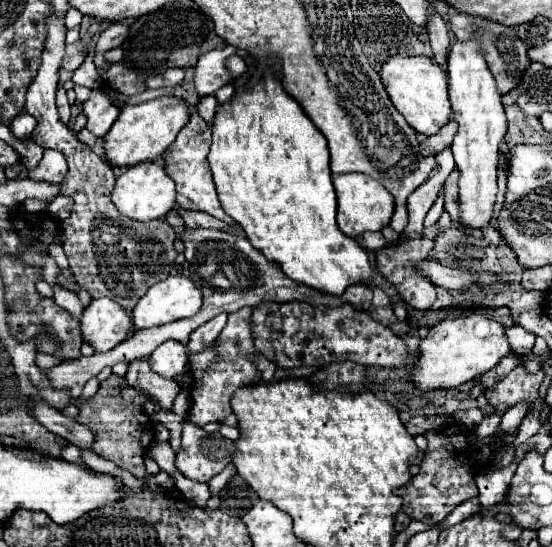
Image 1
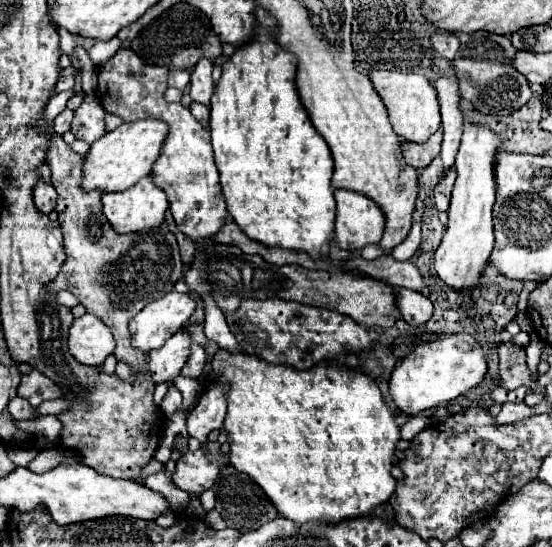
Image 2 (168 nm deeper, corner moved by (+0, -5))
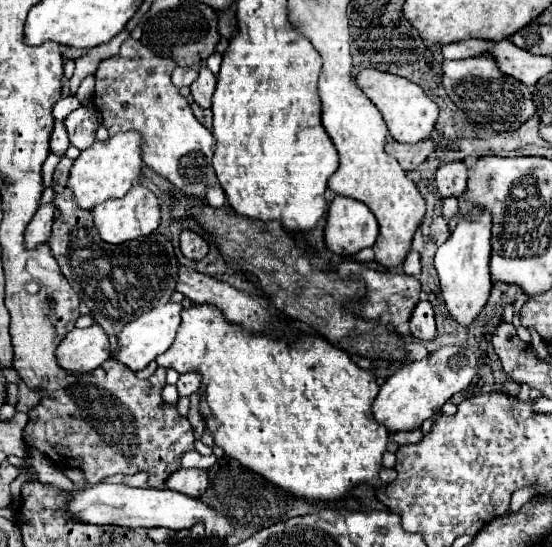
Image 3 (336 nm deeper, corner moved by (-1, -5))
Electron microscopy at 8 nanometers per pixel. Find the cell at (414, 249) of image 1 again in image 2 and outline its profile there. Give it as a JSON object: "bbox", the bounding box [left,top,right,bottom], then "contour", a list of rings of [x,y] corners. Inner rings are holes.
{"bbox":[393,286,433,326],"contour":[[[399,286],[393,290],[395,290],[397,306],[405,322],[409,322],[411,326],[421,326],[431,318],[433,304],[427,296],[423,296],[421,292],[409,290],[409,288],[399,288]]]}

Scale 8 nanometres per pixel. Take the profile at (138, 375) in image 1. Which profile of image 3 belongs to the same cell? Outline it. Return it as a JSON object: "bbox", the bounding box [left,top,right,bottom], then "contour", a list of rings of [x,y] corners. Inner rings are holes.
{"bbox":[50,156,178,336],"contour":[[[62,156],[54,170],[52,188],[58,218],[54,220],[50,250],[68,284],[90,308],[94,322],[102,326],[106,334],[116,336],[130,320],[170,300],[176,286],[178,262],[170,240],[160,232],[152,232],[146,238],[136,238],[118,246],[102,242],[98,230],[94,228],[92,214],[74,202],[72,190],[66,186],[70,168],[72,160]]]}

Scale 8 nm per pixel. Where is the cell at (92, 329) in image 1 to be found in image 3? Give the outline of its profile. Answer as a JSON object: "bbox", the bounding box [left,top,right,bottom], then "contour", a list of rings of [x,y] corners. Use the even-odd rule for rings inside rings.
{"bbox":[56,324,110,372],"contour":[[[92,324],[90,328],[74,328],[56,348],[58,366],[68,372],[92,372],[110,358],[110,342],[106,332]]]}

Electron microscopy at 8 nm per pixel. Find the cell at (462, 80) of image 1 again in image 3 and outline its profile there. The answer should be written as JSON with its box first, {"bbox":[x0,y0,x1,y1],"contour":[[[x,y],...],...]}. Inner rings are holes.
{"bbox":[434,208,492,326],"contour":[[[476,208],[472,210],[470,216],[456,214],[456,228],[452,230],[450,238],[438,248],[436,258],[434,258],[434,266],[440,276],[446,308],[460,326],[470,326],[476,320],[476,316],[484,310],[490,290],[492,290],[492,278],[488,270],[490,226],[492,222],[486,210]]]}

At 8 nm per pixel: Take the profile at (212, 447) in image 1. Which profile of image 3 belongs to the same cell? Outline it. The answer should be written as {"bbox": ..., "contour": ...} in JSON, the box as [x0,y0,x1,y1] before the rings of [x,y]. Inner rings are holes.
{"bbox":[166,468,208,498],"contour":[[[180,468],[166,480],[166,488],[198,498],[208,488],[208,474],[200,468]]]}

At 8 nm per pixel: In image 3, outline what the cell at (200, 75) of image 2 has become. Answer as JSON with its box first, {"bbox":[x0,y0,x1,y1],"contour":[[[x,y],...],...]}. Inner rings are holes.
{"bbox":[190,66,216,108],"contour":[[[204,66],[200,68],[200,76],[192,82],[190,90],[192,90],[192,96],[194,96],[194,102],[200,106],[200,108],[210,108],[212,106],[212,94],[214,94],[214,88],[216,88],[216,76]]]}

